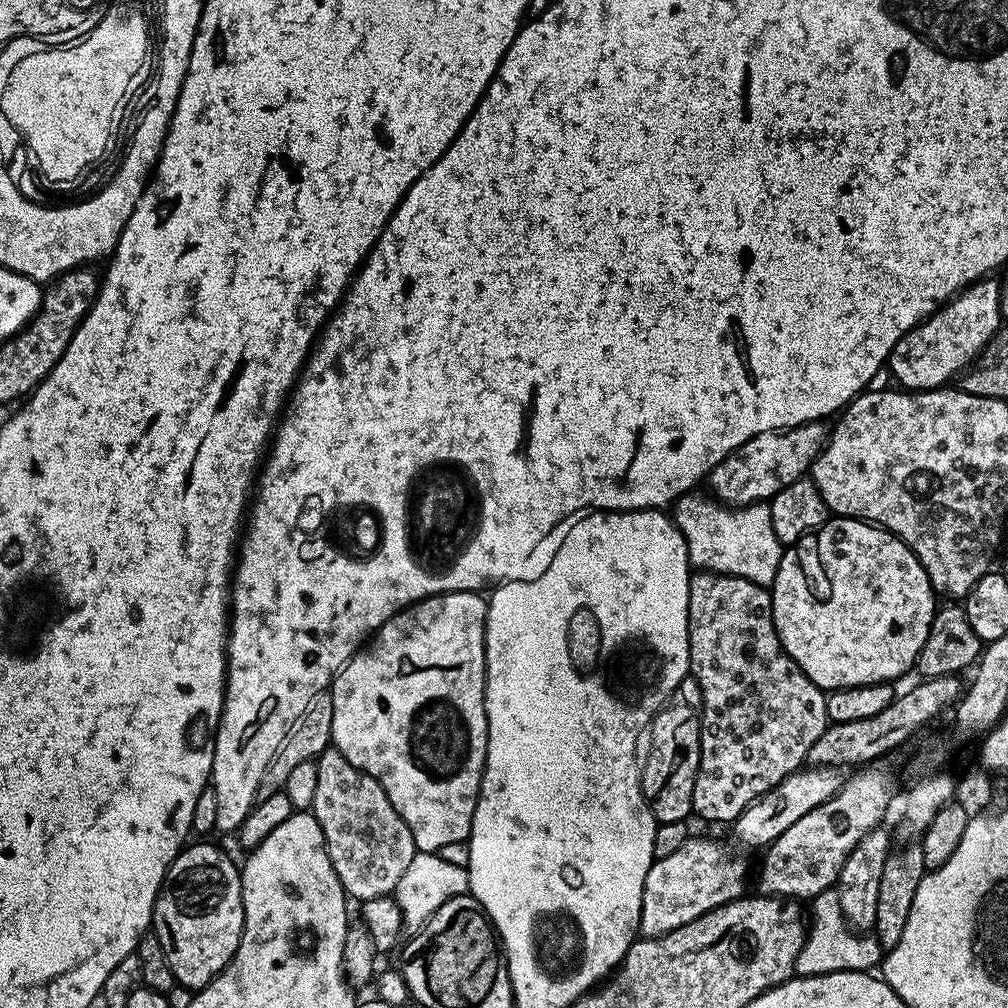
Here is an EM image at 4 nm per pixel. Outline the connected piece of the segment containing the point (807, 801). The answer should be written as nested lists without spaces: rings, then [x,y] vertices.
[[[808,766],[799,772],[792,772],[781,784],[758,797],[731,825],[730,831],[736,835],[738,843],[745,844],[748,848],[763,849],[786,834],[786,830],[790,830],[790,826],[798,822],[798,818],[810,814],[814,806],[822,806],[822,802],[826,802],[839,790],[841,783],[841,773],[835,768]]]

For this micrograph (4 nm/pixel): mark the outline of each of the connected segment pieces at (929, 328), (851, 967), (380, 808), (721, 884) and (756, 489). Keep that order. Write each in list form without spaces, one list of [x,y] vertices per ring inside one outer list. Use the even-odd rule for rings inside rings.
[[[985,278],[978,280],[974,284],[969,284],[968,287],[964,289],[964,291],[957,292],[956,295],[953,296],[947,304],[943,305],[943,307],[941,307],[939,310],[933,312],[927,320],[921,320],[915,328],[909,330],[908,333],[904,335],[898,343],[896,343],[892,353],[888,355],[888,359],[886,361],[887,371],[892,371],[893,378],[896,379],[898,383],[900,383],[897,385],[899,385],[901,389],[907,390],[909,392],[930,392],[933,390],[943,389],[945,386],[951,385],[948,383],[950,383],[956,375],[957,379],[957,377],[959,377],[961,373],[963,373],[965,369],[971,365],[972,361],[975,360],[976,357],[979,356],[980,351],[985,346],[987,346],[990,341],[992,341],[992,337],[1000,331],[1001,327],[1002,321],[1000,318],[1000,281],[996,278]]]
[[[835,891],[818,894],[811,901],[810,908],[812,916],[810,912],[804,945],[796,959],[796,976],[824,976],[827,972],[867,972],[875,969],[877,945],[870,942],[867,935],[848,927]]]
[[[335,746],[328,747],[315,762],[318,787],[310,811],[322,826],[328,857],[345,893],[357,902],[392,896],[403,872],[410,867],[410,858],[418,851],[410,826],[394,810],[378,781],[358,770]]]
[[[681,839],[674,854],[655,858],[646,874],[642,890],[639,935],[661,936],[694,922],[702,914],[720,908],[731,900],[745,895],[744,879],[748,876],[748,864],[740,856],[731,856],[716,840]]]
[[[815,420],[797,428],[786,428],[774,432],[763,432],[738,446],[718,466],[714,466],[706,477],[712,487],[711,495],[719,503],[733,508],[747,508],[749,504],[771,501],[790,482],[801,479],[820,451],[828,443],[830,428],[827,423]]]

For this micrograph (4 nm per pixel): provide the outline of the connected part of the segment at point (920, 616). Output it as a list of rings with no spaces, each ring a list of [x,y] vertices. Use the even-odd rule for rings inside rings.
[[[850,516],[829,519],[819,529],[815,540],[816,553],[813,556],[808,548],[785,547],[778,574],[770,585],[774,626],[786,654],[804,671],[806,678],[814,682],[814,686],[825,690],[896,682],[907,668],[909,671],[915,665],[918,650],[922,650],[922,642],[926,642],[932,615],[938,607],[937,593],[933,592],[920,559],[899,536]],[[831,568],[836,571],[832,585],[816,588],[812,575],[816,571],[828,572]]]

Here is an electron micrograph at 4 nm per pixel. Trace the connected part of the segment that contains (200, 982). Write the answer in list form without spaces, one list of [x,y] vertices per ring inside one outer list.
[[[191,844],[178,853],[174,863],[169,866],[168,873],[164,875],[164,884],[160,887],[152,911],[151,927],[158,942],[162,942],[166,962],[170,970],[174,970],[177,984],[199,990],[205,988],[232,961],[232,955],[238,950],[238,942],[244,929],[244,907],[238,864],[212,844]]]

